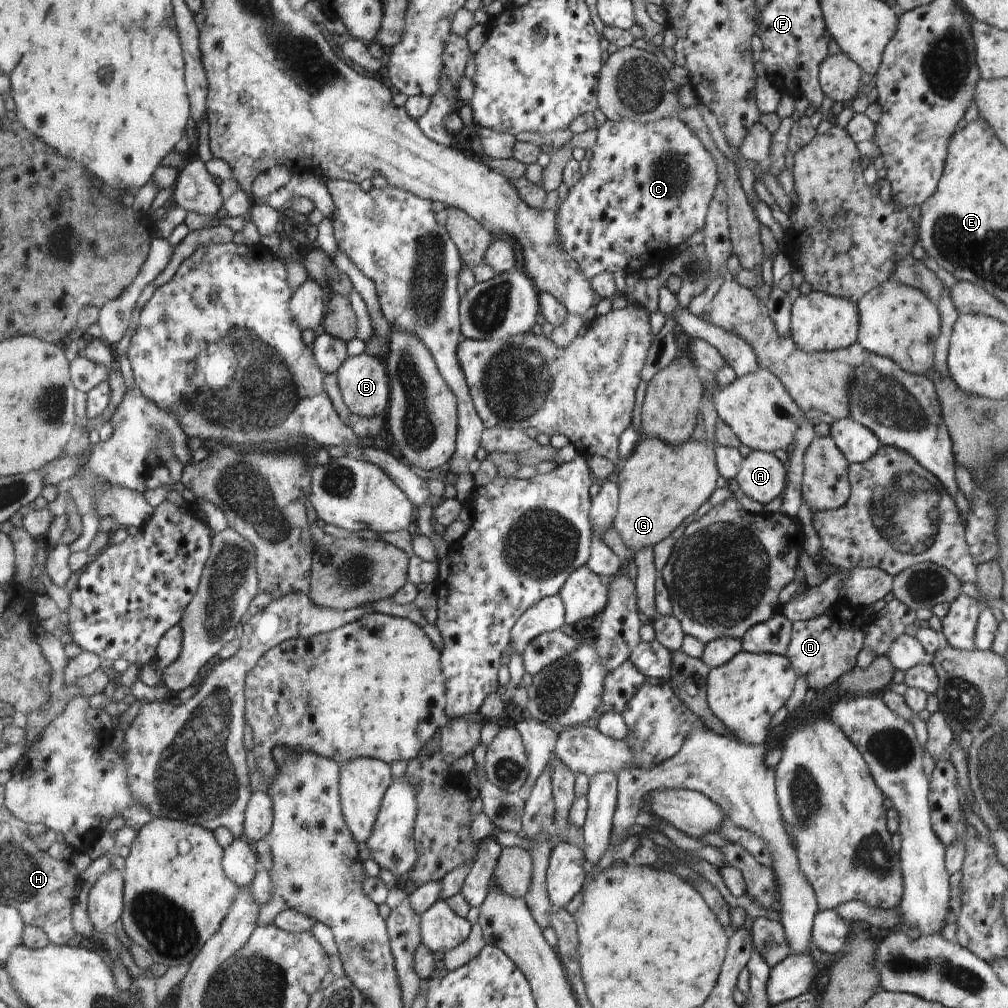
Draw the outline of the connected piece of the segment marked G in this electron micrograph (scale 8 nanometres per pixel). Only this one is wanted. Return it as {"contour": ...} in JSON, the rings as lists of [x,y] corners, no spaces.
{"contour":[[[645,437],[618,467],[620,508],[614,522],[623,543],[634,552],[654,546],[696,512],[716,490],[718,471],[714,445],[704,439],[689,438],[671,445],[661,438]]]}

